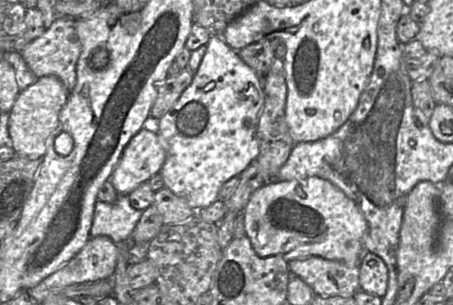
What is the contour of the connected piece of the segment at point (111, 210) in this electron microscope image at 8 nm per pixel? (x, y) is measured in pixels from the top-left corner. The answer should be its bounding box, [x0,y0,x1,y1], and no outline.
[90,194,142,244]

